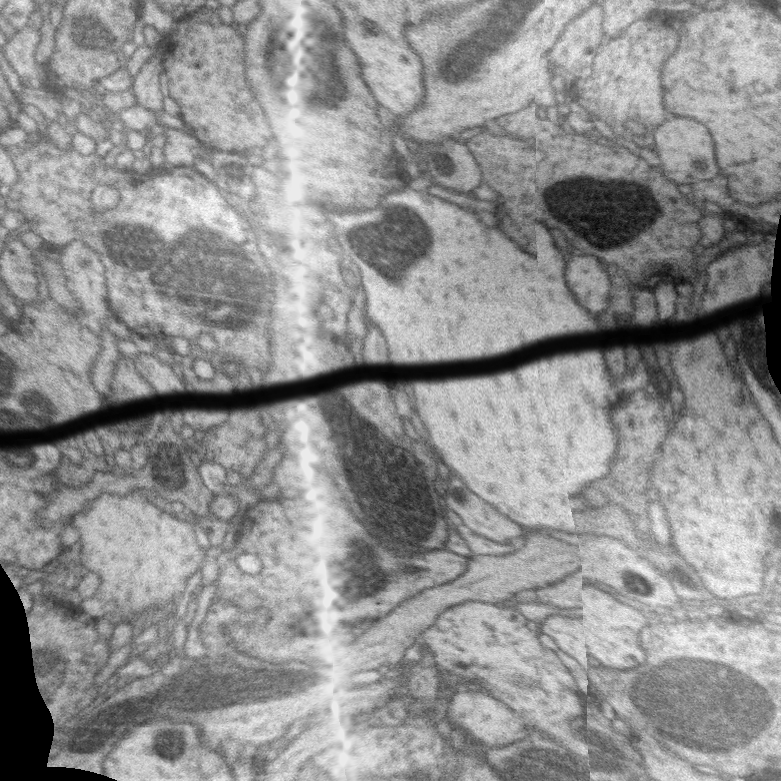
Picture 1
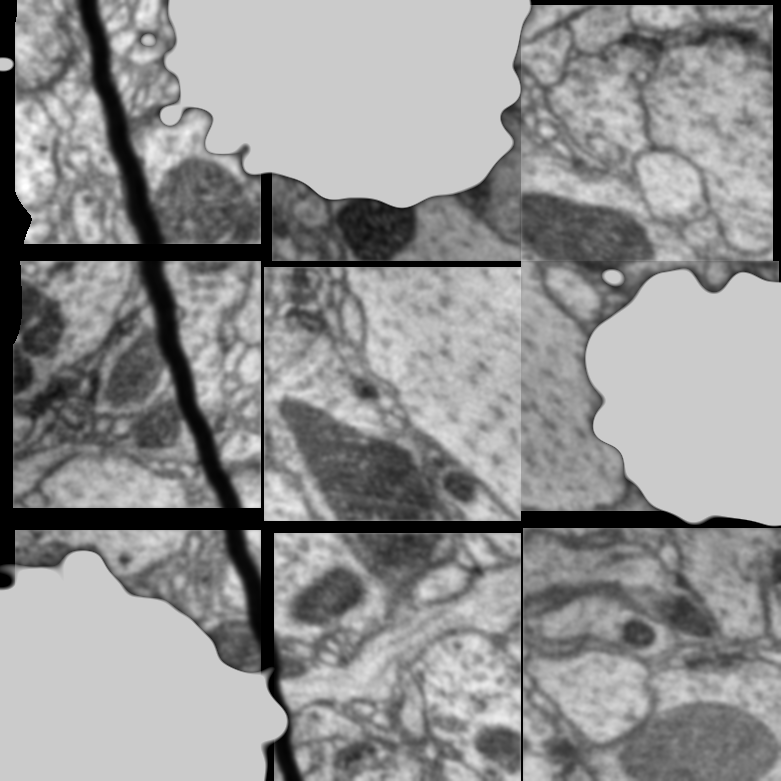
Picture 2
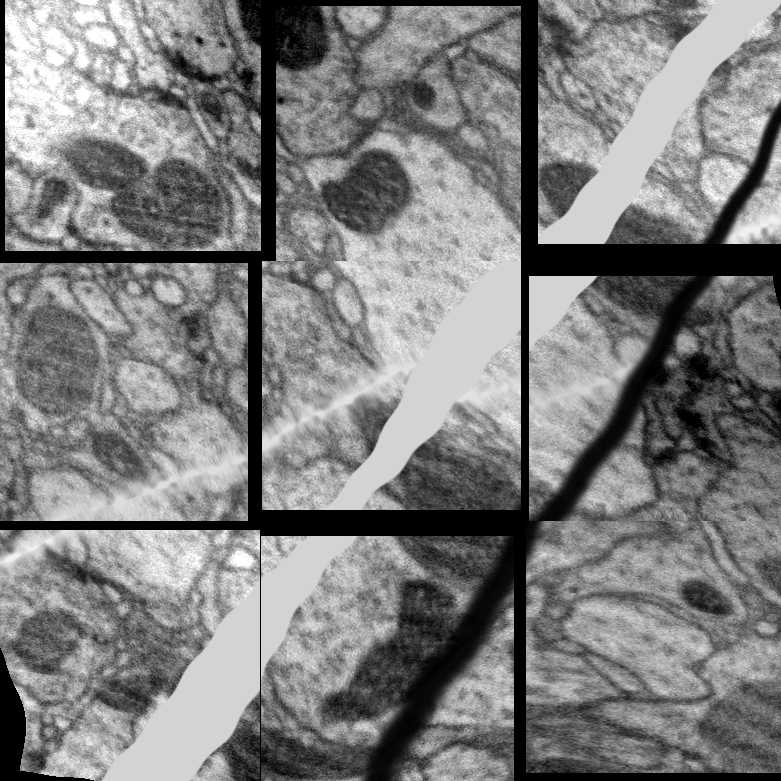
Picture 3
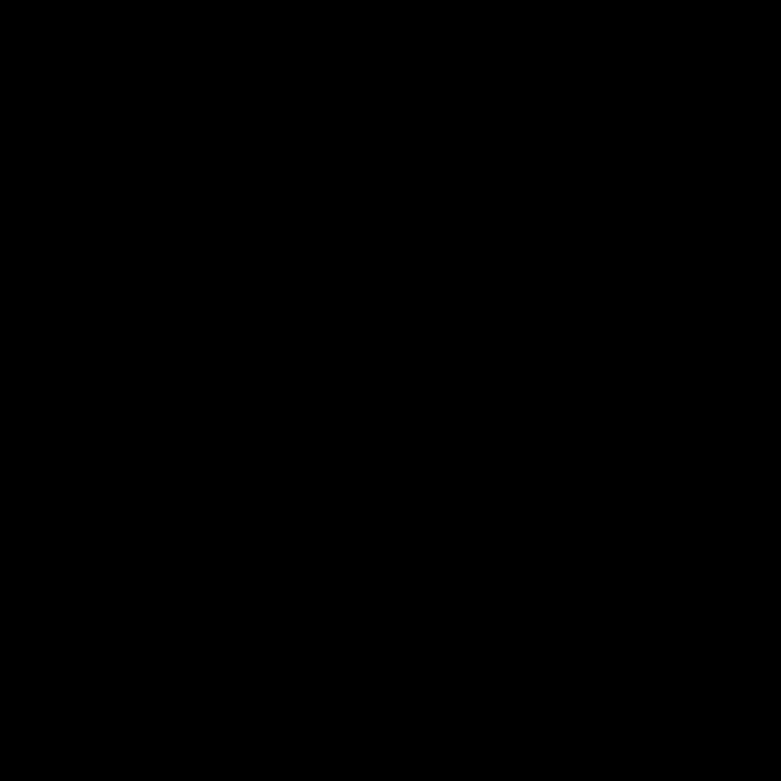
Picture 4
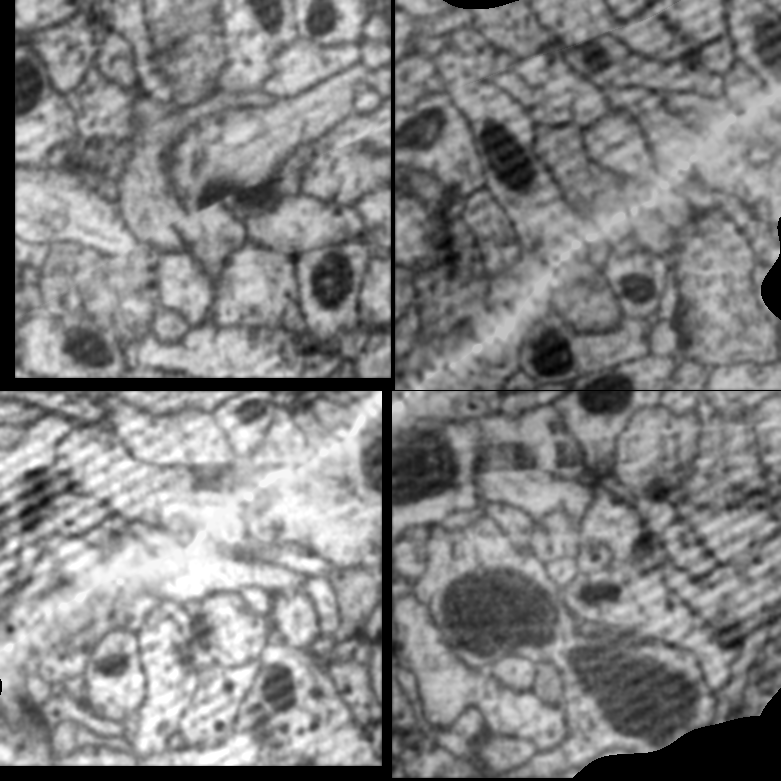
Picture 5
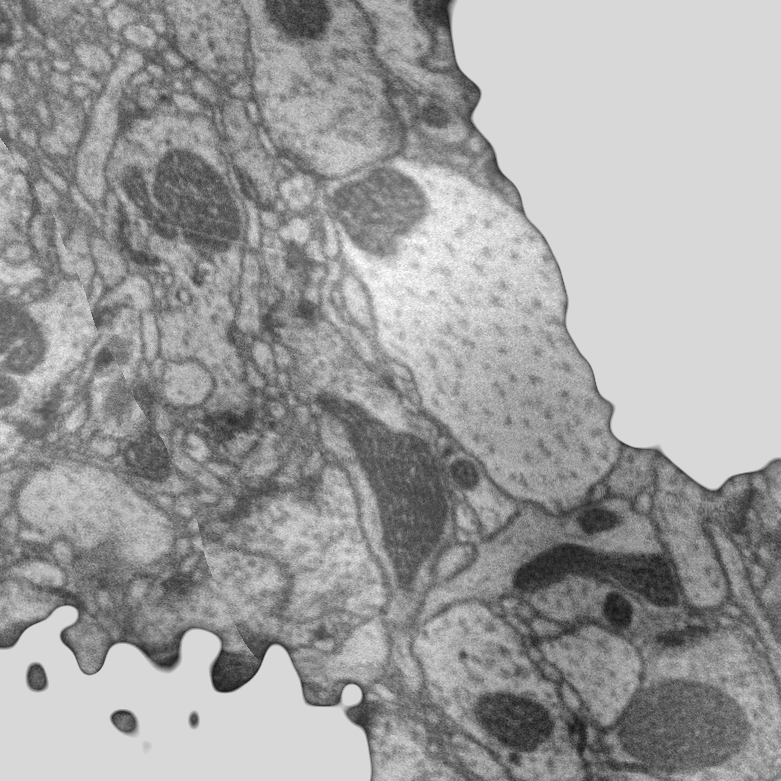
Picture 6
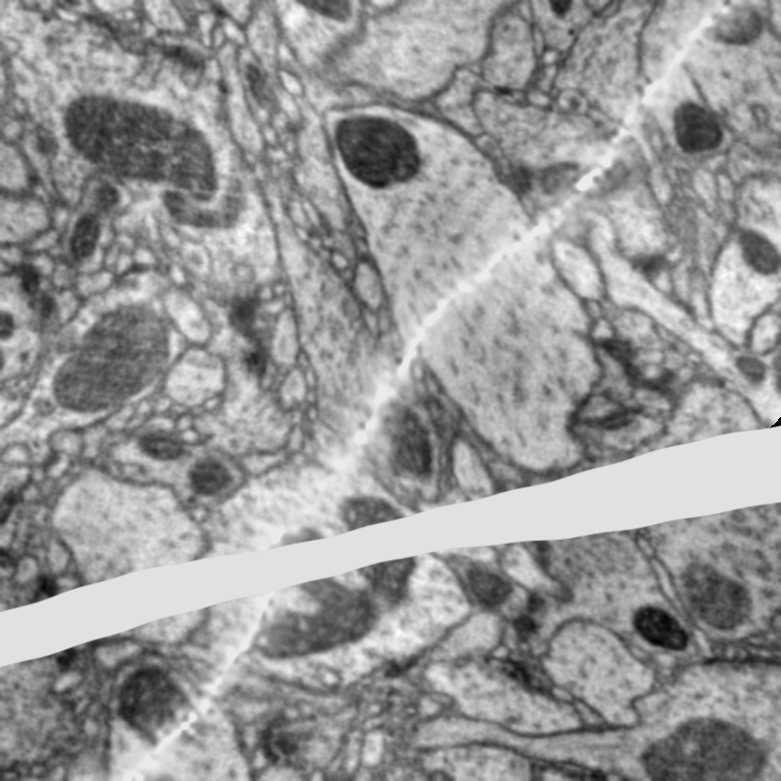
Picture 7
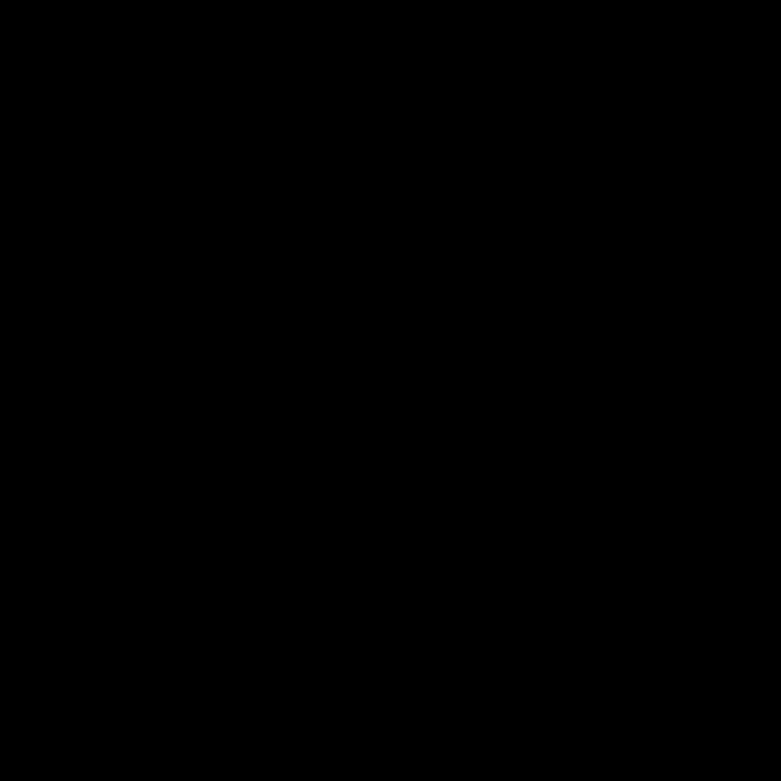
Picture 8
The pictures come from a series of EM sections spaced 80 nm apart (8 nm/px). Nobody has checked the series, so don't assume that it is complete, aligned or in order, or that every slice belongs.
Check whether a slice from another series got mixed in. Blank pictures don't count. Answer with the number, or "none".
5

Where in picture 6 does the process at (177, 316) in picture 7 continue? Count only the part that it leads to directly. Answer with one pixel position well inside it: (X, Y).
(137, 291)

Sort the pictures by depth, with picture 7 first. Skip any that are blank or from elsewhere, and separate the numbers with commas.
7, 3, 1, 2, 6

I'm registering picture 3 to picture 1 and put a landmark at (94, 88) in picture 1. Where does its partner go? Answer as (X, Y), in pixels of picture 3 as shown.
(66, 3)

